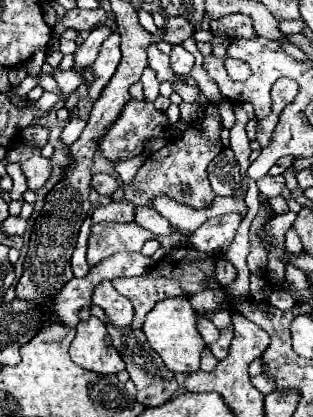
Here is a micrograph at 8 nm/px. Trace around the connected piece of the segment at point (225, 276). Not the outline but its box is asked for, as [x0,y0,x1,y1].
[214,258,236,286]

